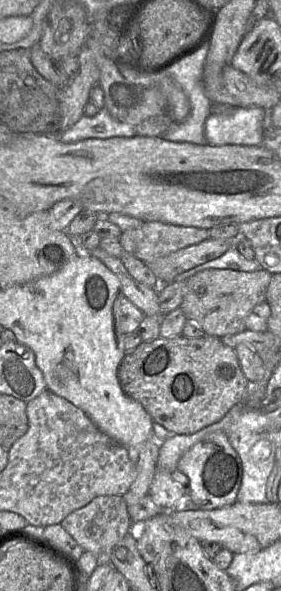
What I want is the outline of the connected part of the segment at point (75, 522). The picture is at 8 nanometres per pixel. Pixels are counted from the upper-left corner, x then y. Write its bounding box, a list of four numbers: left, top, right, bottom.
[61,495,131,565]

